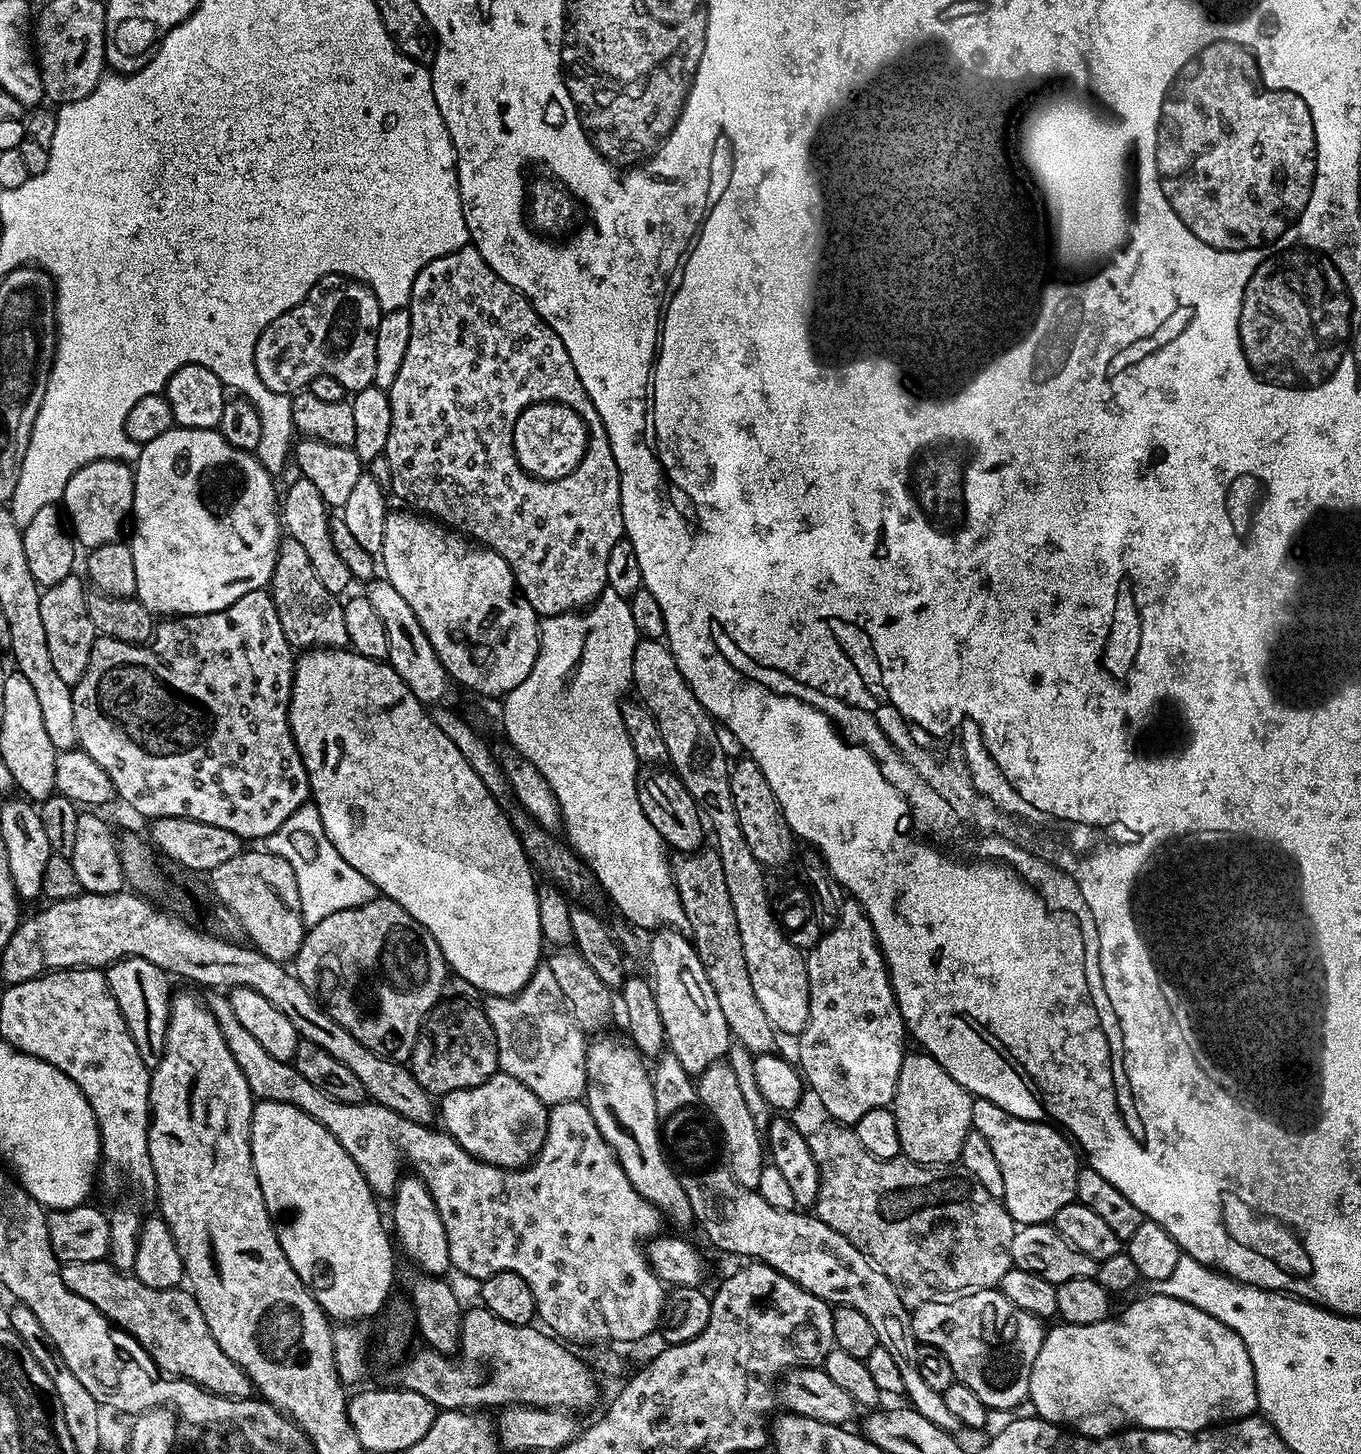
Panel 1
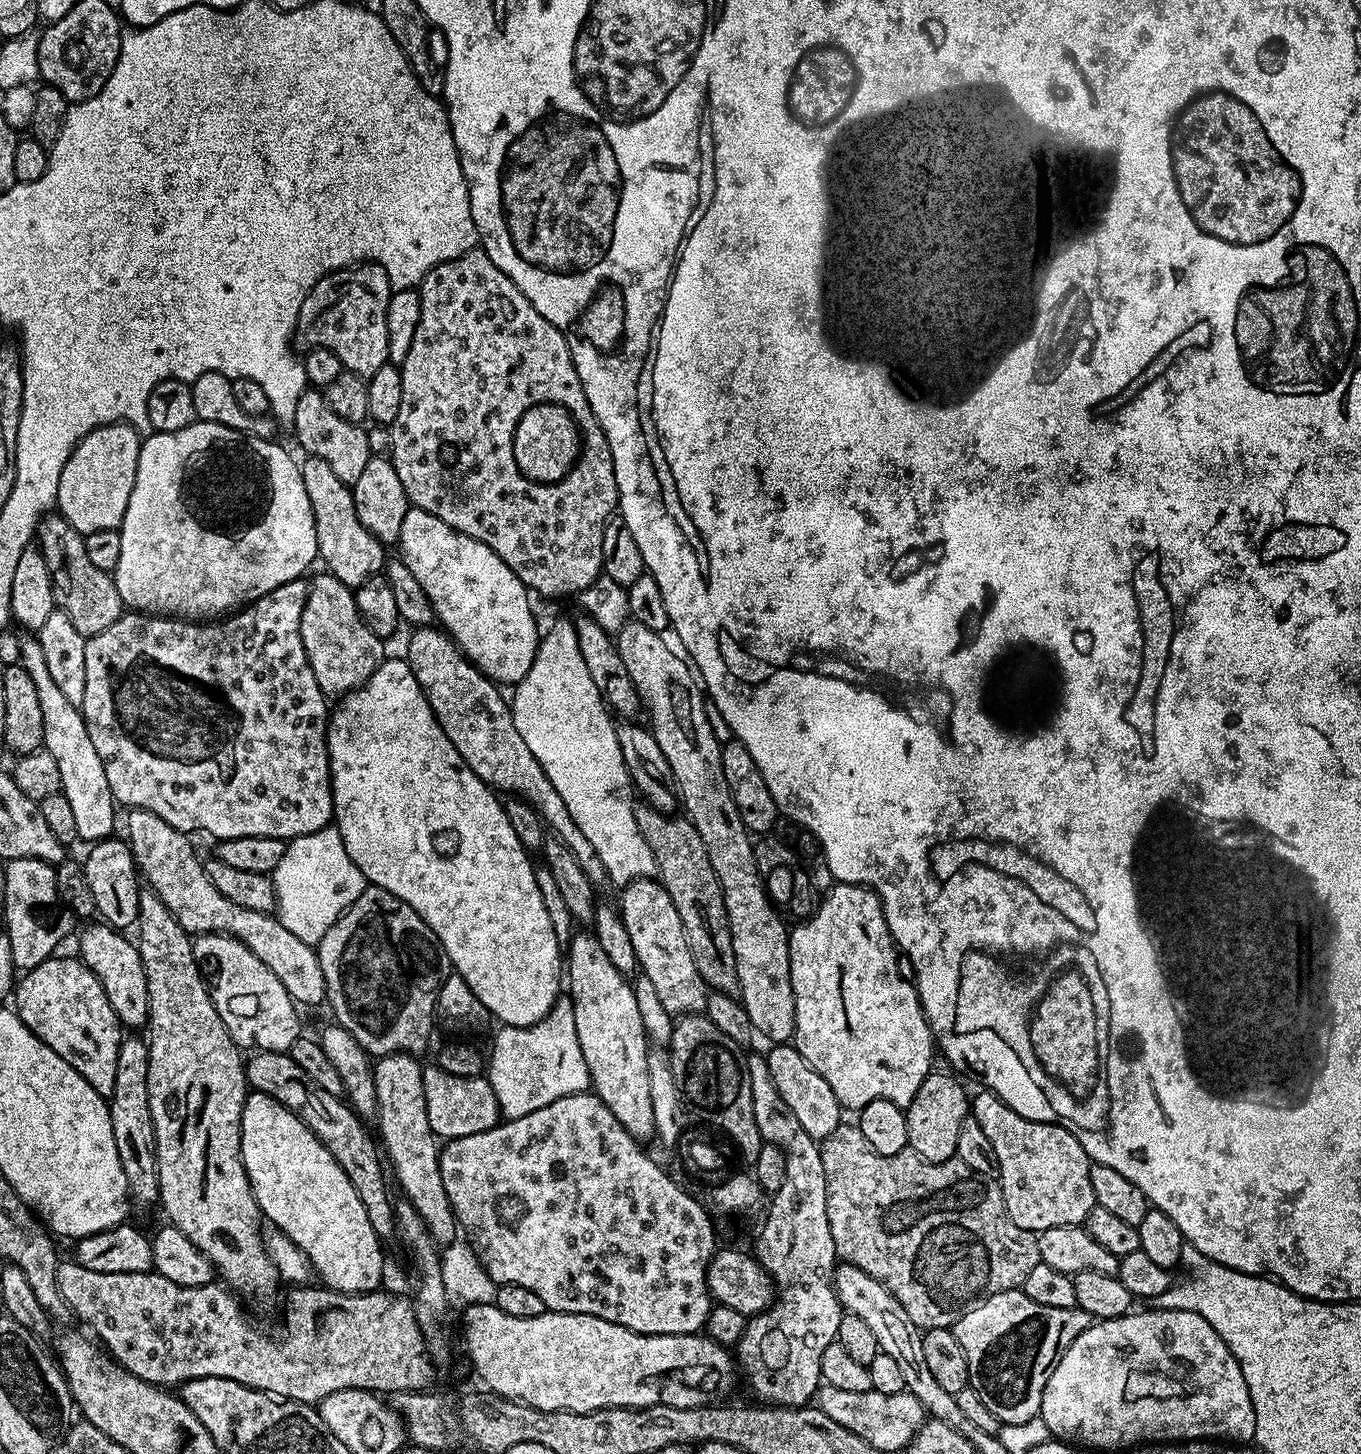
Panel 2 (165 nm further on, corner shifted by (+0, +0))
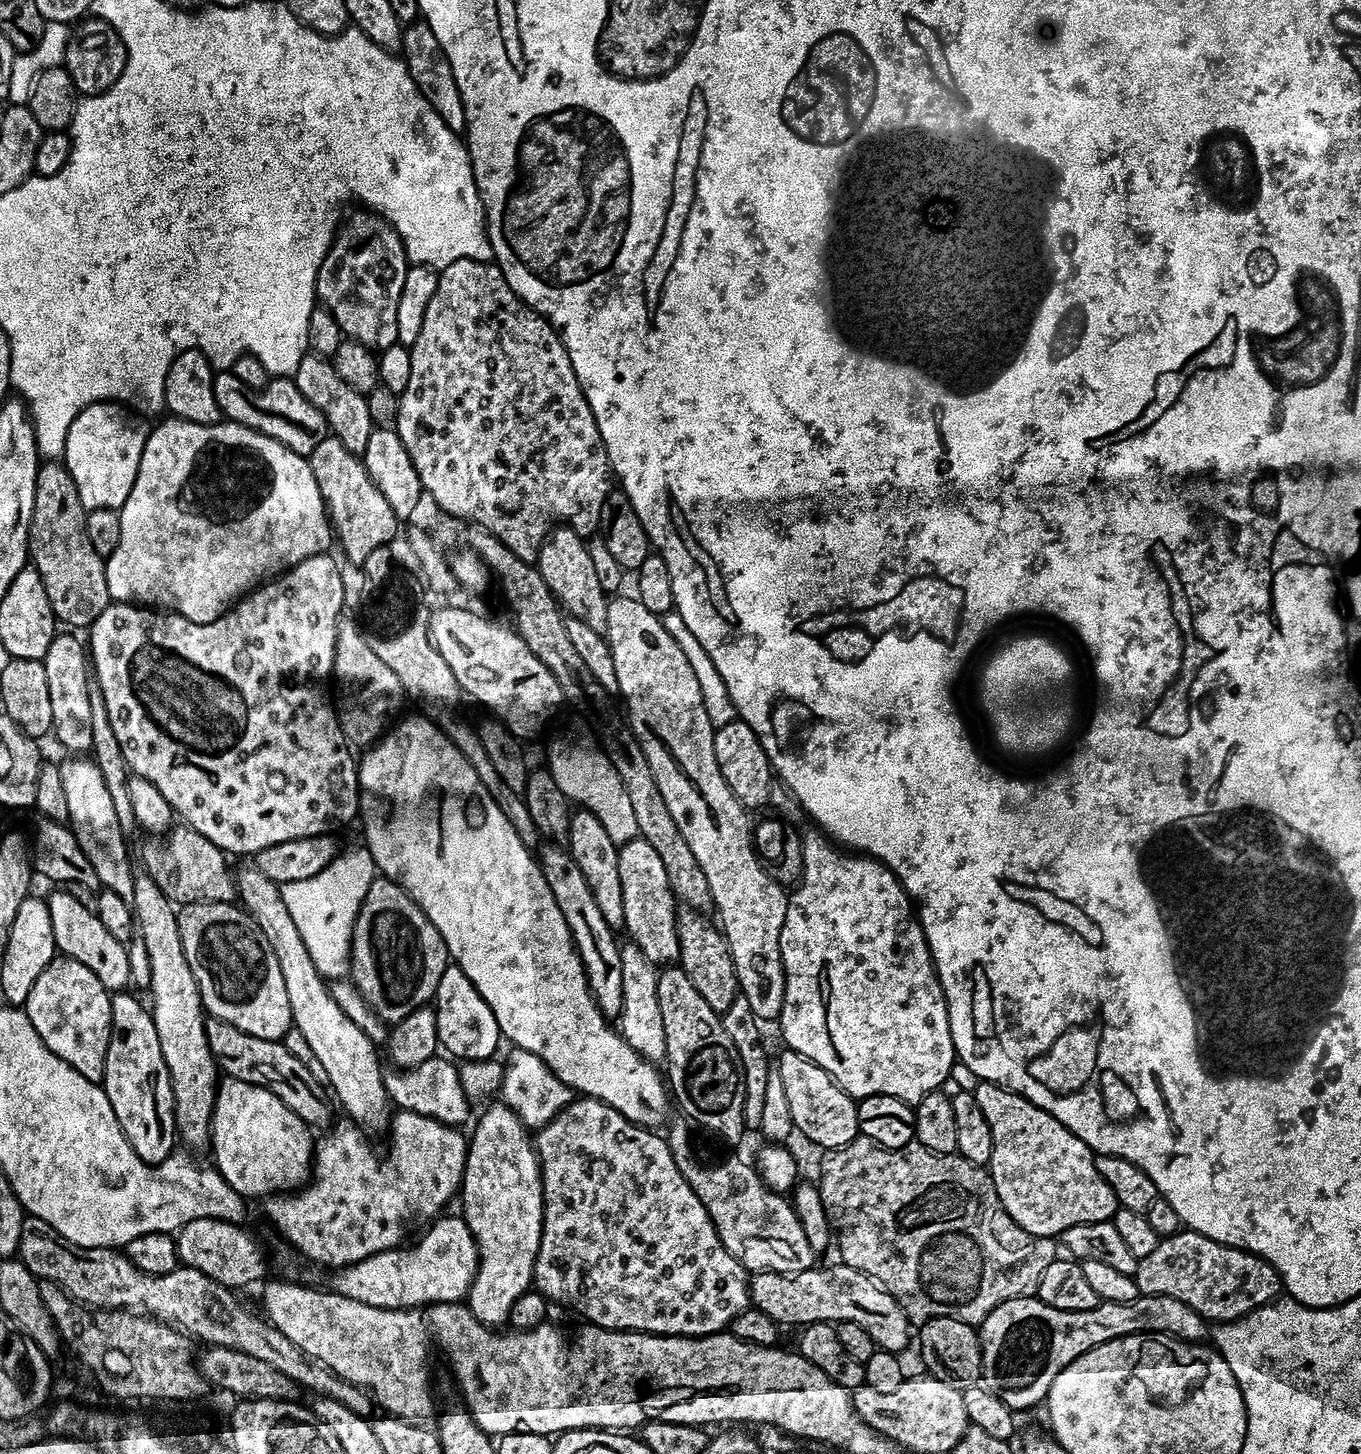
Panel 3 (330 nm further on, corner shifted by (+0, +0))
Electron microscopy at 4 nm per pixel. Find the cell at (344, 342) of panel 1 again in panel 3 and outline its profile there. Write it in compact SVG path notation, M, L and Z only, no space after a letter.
M356 211L360 212L339 225L336 239L318 270L315 299L334 314L347 339L382 350L398 343L398 298L410 265L402 238L392 225L375 212Z

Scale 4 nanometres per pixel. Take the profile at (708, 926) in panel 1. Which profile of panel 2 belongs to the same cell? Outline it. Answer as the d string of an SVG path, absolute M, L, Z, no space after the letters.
M643 802L637 803L635 810L638 830L642 838L646 838L646 846L650 846L650 854L654 854L656 876L666 890L666 894L670 894L670 902L674 902L674 910L678 910L678 918L682 918L682 926L686 930L686 942L690 946L690 954L694 954L694 966L698 966L698 974L702 974L709 989L727 996L736 996L740 990L740 983L738 962L734 958L734 938L730 934L730 922L726 914L726 902L720 879L714 866L710 866L710 854L706 854L706 842L702 842L702 834L698 834L691 820L683 815L659 812L658 809L651 808Z

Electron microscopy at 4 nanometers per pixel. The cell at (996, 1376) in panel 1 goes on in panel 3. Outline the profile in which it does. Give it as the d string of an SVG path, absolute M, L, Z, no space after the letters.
M1154 1294L1134 1298L1134 1302L1106 1302L1101 1300L1094 1310L1054 1310L1054 1306L1046 1306L1036 1296L1019 1296L1013 1300L1002 1302L985 1320L978 1325L980 1333L980 1349L982 1350L982 1383L990 1389L1006 1406L1013 1410L1032 1408L1036 1403L1043 1401L1048 1395L1054 1378L1070 1362L1074 1362L1082 1354L1094 1350L1094 1346L1102 1346L1102 1342L1110 1342L1114 1338L1127 1336L1143 1336L1145 1334L1163 1334L1172 1336L1176 1340L1200 1342L1209 1335L1210 1324L1198 1310L1190 1310L1186 1302L1178 1302L1178 1298L1170 1298L1166 1294Z

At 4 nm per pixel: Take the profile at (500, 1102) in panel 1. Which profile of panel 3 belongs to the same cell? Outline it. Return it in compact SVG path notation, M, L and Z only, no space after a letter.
M443 1055L431 1056L429 1060L422 1062L422 1066L385 1071L384 1085L388 1091L389 1101L397 1109L417 1112L426 1118L434 1118L438 1122L453 1126L464 1126L468 1120L470 1101L463 1092L462 1082L459 1081L458 1067Z

